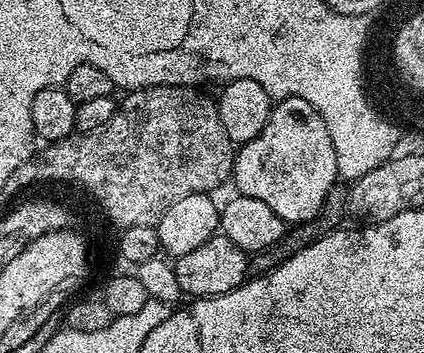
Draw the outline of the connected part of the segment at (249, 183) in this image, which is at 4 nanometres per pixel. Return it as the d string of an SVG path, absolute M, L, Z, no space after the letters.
M295 96L271 107L264 130L237 149L232 173L232 184L241 195L260 198L264 206L276 210L278 217L290 226L315 219L328 198L328 190L338 179L336 150L324 118L304 98Z

